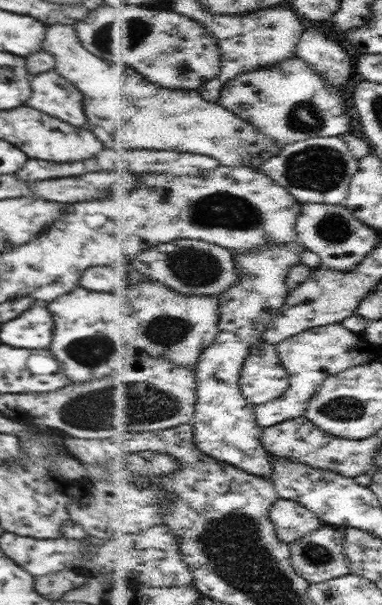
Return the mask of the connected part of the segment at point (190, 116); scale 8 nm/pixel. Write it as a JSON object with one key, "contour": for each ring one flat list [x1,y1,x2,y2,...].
{"contour":[[54,24,46,28,43,50,55,60,55,71,74,84,84,96,84,112,90,122,90,130,96,134,106,148,136,148,150,150,181,150,194,154,205,154,217,158,226,166,261,167,281,153,277,140,270,138,260,126,238,117,221,103,211,102,200,90,171,89,153,83,145,74,128,64,118,64,94,56,77,38,73,25]]}

